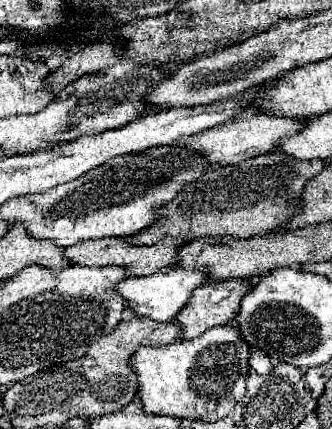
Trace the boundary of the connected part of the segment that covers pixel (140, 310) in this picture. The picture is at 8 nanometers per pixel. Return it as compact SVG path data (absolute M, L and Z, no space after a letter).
M171 266L169 270L141 276L141 278L125 278L123 282L117 284L117 292L129 300L131 310L137 316L147 316L155 322L171 322L177 318L179 310L185 308L185 302L189 302L193 290L197 286L203 286L209 282L209 274L205 270L183 270L181 266Z

